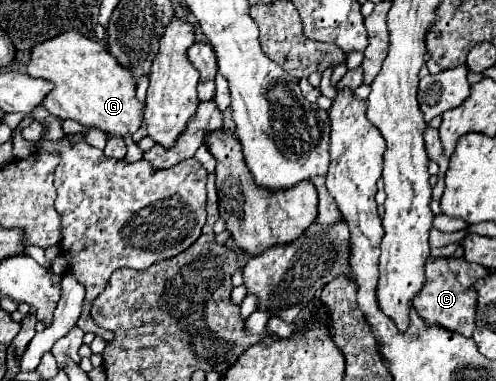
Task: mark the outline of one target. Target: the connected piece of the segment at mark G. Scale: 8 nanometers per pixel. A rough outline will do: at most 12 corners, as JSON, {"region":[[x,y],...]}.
{"region":[[76,31],[34,45],[42,105],[114,137],[142,125],[134,75]]}

